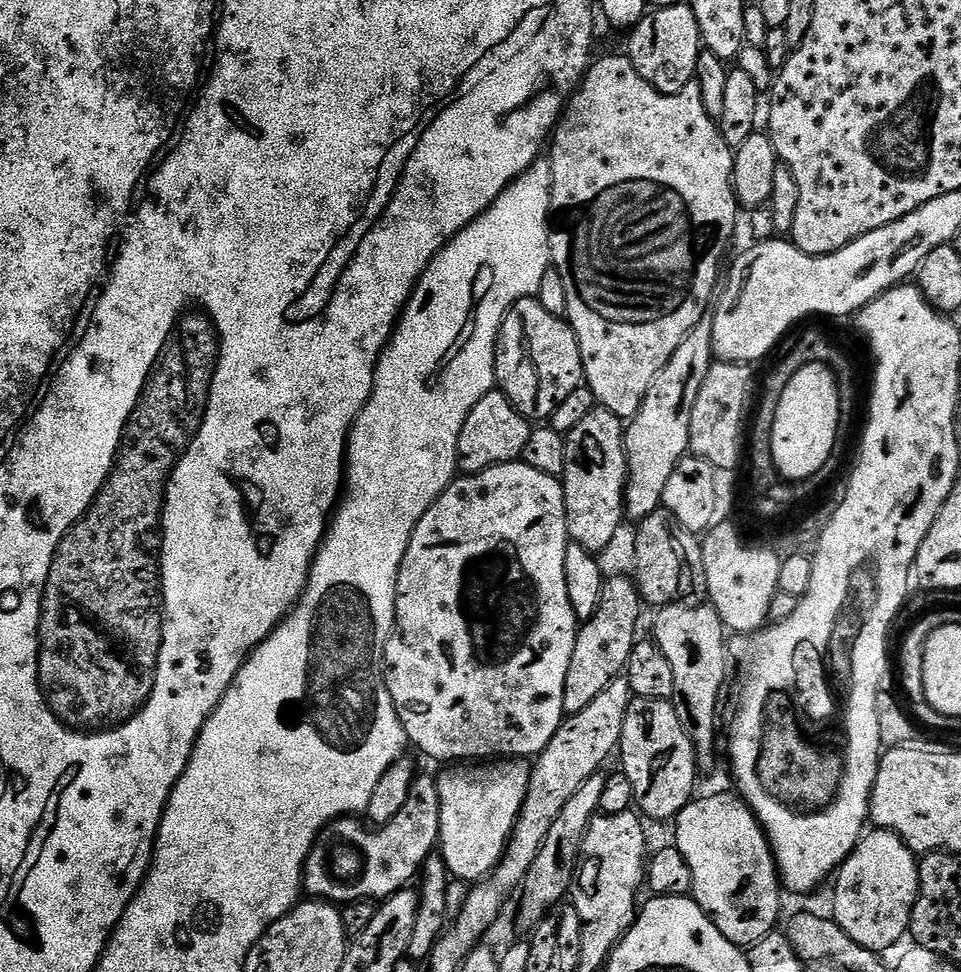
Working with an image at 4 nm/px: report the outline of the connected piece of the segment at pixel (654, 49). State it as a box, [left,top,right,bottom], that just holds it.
[626,2,702,94]

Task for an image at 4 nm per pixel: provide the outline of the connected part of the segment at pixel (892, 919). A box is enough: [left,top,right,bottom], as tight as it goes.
[832,830,920,954]

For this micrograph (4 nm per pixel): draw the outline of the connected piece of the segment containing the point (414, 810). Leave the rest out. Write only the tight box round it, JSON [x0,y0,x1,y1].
[303,775,441,906]

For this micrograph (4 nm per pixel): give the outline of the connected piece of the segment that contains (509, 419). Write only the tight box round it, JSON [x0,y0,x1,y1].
[456,391,533,474]

